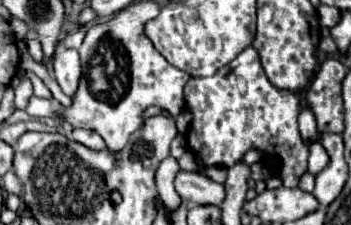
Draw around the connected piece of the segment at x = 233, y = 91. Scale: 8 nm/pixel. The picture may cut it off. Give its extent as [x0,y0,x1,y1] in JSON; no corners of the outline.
[185,46,309,188]

